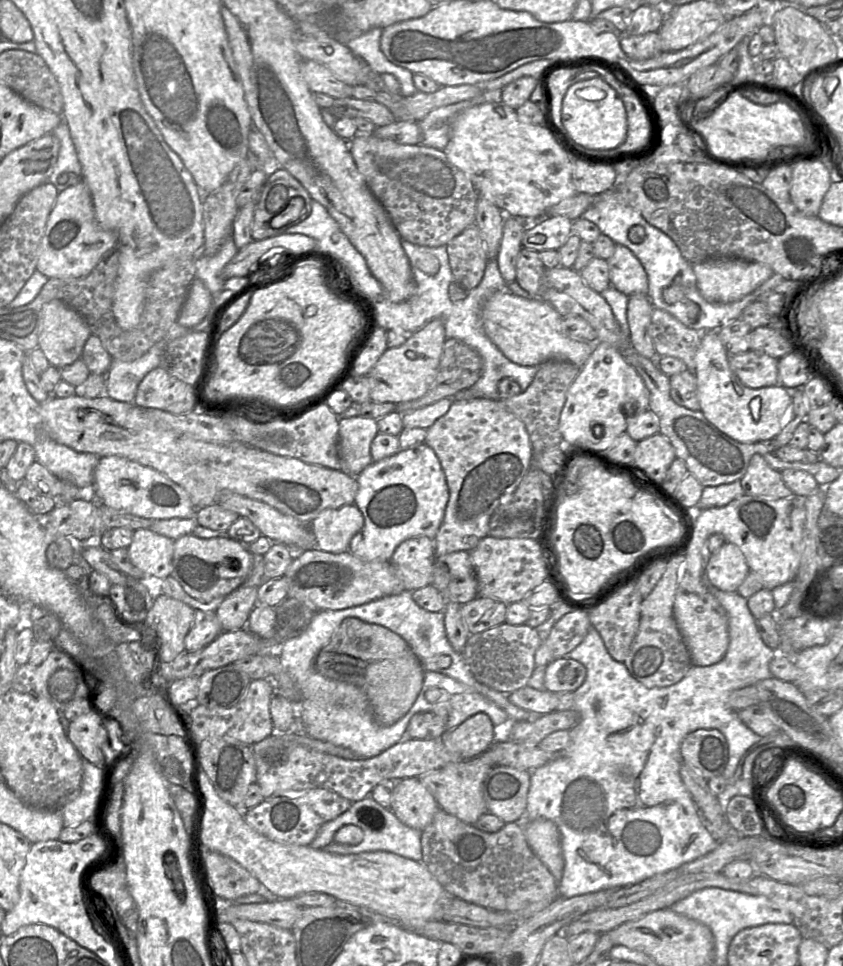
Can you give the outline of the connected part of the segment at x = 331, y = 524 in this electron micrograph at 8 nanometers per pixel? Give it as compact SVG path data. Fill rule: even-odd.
M355 504L323 510L311 521L316 548L331 553L349 550L351 539L363 528L364 517Z

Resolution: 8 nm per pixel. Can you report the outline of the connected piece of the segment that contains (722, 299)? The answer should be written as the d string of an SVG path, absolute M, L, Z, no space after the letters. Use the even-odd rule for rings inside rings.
M708 259L692 265L700 295L710 303L727 304L752 293L771 278L774 271L766 264L742 259Z

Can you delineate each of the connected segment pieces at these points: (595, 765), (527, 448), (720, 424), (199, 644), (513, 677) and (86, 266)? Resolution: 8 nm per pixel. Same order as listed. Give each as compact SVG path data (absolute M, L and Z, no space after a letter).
M705 572L703 582L728 617L730 641L726 655L720 662L710 666L693 666L674 685L647 688L631 676L624 663L610 656L592 625L584 640L564 656L580 662L586 668L585 681L573 692L572 709L579 714L579 721L569 730L569 745L558 752L552 761L531 771L527 808L521 822L524 825L543 818L557 825L565 862L563 876L558 882L562 898L636 884L700 858L718 846L719 842L706 829L681 779L681 743L685 736L698 729L722 732L729 748L729 758L722 776L729 781L743 754L761 739L740 720L737 711L729 707L729 697L735 690L772 678L769 664L777 651L763 642L746 598L737 592L716 588L709 582Z
M500 399L454 401L447 413L427 429L424 443L430 446L439 458L449 488L444 518L433 539L435 558L456 551L471 552L488 536L490 518L503 503L503 498L513 494L533 466L533 451L525 424Z
M703 331L700 347L695 356L694 375L700 411L707 420L732 439L753 444L775 438L782 430L789 416L791 391L777 384L775 386L750 388L744 385L729 365L729 353L717 331Z
M195 610L194 622L185 637L185 652L196 652L206 647L222 633L215 611Z
M506 622L484 632L471 634L466 642L463 657L474 678L485 686L504 694L510 694L527 686L535 668L535 653L544 636L535 629Z
M81 180L58 193L40 244L37 270L48 278L85 277L116 244L118 236L98 224L90 190Z

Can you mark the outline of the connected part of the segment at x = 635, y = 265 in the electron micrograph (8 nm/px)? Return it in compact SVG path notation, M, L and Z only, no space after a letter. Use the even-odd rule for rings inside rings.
M616 244L614 254L607 261L610 283L615 289L627 296L647 294L648 276L640 260L629 248Z

